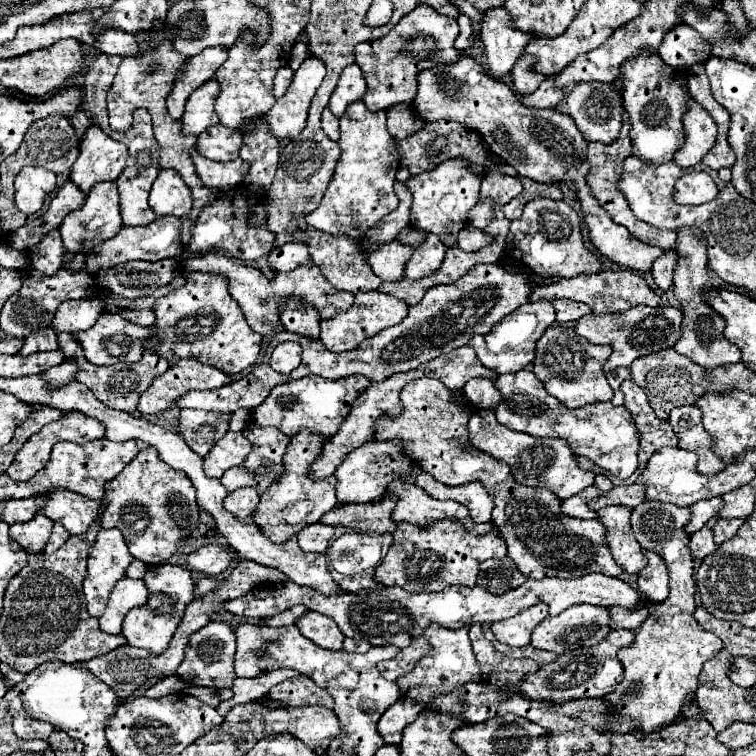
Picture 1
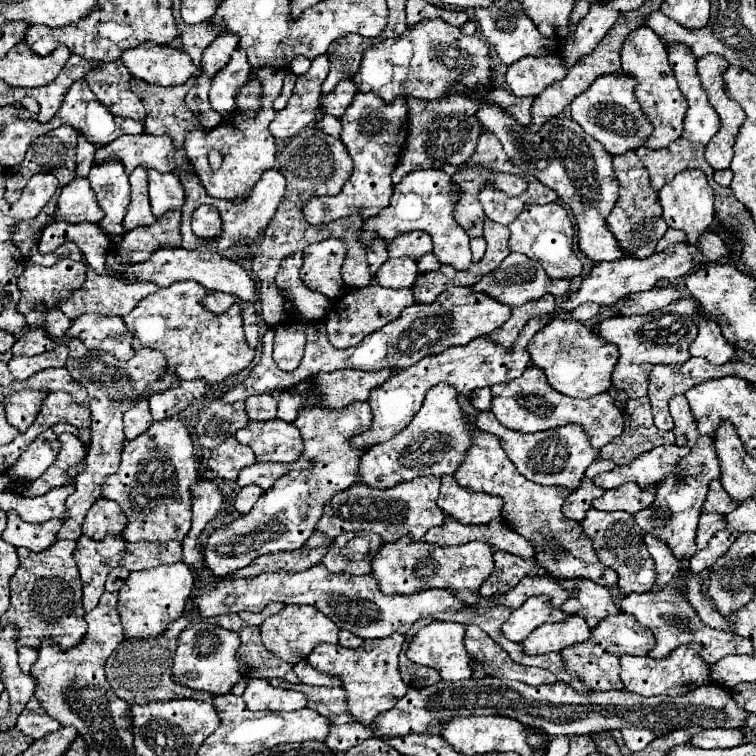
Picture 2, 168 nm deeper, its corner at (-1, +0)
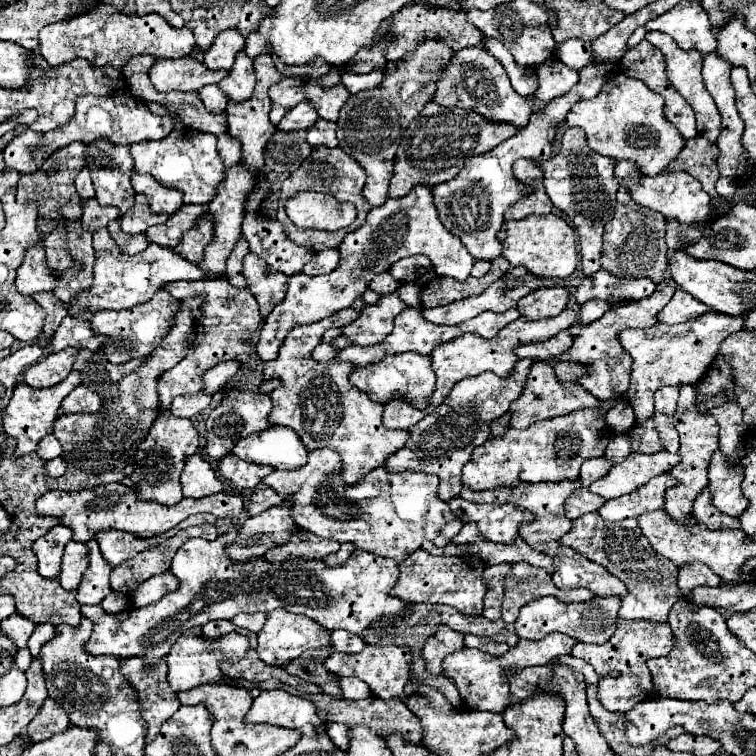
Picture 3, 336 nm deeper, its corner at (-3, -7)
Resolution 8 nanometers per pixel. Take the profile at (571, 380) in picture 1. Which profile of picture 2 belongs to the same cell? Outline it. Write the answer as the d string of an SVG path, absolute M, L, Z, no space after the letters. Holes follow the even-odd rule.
M553 319L529 341L527 351L531 361L545 371L549 385L575 399L605 393L611 387L611 371L619 359L619 349L613 343L605 343L605 339L575 319Z

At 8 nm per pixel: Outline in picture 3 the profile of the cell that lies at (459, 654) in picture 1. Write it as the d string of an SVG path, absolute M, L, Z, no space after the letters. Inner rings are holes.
M441 624L433 636L421 648L421 658L425 660L425 670L429 674L443 674L443 658L451 652L463 648L463 634Z

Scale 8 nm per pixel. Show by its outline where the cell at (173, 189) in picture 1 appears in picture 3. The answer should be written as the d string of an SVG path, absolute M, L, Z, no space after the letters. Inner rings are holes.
M133 174L133 176L131 176L131 184L133 184L135 192L141 192L141 194L147 196L149 208L155 214L161 214L161 212L173 214L175 210L179 210L179 206L183 206L183 194L179 190L159 184L149 174L147 176L145 174L143 176L141 174Z

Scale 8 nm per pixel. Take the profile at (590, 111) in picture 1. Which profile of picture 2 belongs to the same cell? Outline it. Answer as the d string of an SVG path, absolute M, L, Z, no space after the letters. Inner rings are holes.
M625 73L603 75L585 93L571 103L571 119L579 123L591 137L601 141L607 153L623 155L629 149L645 145L645 139L653 133L653 125L643 115L635 99L635 79Z

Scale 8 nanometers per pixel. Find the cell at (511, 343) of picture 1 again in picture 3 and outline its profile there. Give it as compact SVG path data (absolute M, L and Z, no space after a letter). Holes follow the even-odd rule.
M551 286L551 288L539 288L525 298L519 300L519 314L527 320L541 320L561 314L561 310L567 306L569 292L563 286Z

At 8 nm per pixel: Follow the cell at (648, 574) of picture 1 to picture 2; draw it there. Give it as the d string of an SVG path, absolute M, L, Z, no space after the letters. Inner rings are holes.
M645 535L645 545L651 553L651 557L655 559L655 569L657 569L657 587L665 587L675 575L677 571L681 571L681 567L687 567L689 563L681 563L681 559L677 559L665 541L659 541L653 535Z

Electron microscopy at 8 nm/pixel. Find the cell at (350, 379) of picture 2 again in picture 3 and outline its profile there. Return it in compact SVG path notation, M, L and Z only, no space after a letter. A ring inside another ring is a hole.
M411 352L383 358L383 362L377 362L377 366L367 366L367 370L355 370L349 376L349 382L361 392L367 392L367 396L373 402L385 404L395 396L405 396L411 404L415 404L415 408L425 408L429 402L429 396L435 390L435 374L431 370L431 356L421 356Z

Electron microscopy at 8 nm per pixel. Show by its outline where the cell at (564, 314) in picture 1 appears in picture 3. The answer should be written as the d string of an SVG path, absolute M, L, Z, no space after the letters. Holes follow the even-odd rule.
M591 300L587 304L581 306L581 312L579 312L579 318L583 324L591 324L595 320L599 320L611 306L607 306L607 302L599 302L599 300Z

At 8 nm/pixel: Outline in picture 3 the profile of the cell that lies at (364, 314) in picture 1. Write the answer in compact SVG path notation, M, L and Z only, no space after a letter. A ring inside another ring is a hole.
M397 292L381 294L377 304L363 306L357 320L343 326L343 336L355 344L355 346L369 346L381 342L387 334L393 330L393 320L401 310L405 310L407 304L399 298Z

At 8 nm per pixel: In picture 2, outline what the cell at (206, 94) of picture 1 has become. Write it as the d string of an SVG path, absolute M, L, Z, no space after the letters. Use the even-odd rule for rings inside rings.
M235 49L231 55L231 61L213 77L209 101L211 101L211 107L221 117L227 117L233 113L235 109L233 95L237 95L237 87L241 87L241 83L249 79L249 73L251 73L251 67L245 51Z

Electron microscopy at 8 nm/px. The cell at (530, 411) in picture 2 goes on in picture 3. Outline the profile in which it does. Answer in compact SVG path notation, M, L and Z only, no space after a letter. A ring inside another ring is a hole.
M533 362L531 372L525 378L525 386L523 392L519 394L517 400L511 402L509 414L511 414L511 426L513 428L529 428L531 424L539 422L539 420L551 420L557 416L565 416L569 412L575 410L583 410L583 408L601 408L603 400L595 398L593 394L587 394L587 390L583 390L583 386L575 384L575 386L561 386L561 382L555 378L551 366L547 366L547 362Z

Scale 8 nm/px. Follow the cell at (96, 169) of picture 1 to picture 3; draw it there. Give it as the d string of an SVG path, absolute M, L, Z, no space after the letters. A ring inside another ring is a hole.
M173 130L163 140L143 142L131 146L131 158L135 160L137 174L151 174L163 186L171 186L183 192L185 204L207 204L215 198L215 186L223 178L223 162L217 154L217 138L199 130Z

